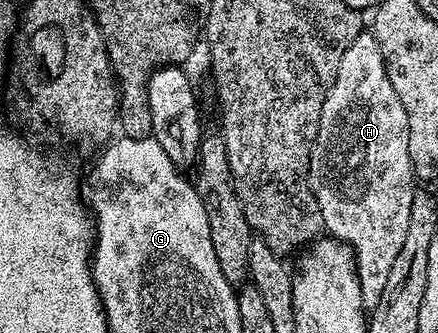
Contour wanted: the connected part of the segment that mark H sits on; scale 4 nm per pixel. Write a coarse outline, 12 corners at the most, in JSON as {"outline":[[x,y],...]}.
{"outline":[[373,30],[344,49],[310,154],[323,228],[372,309],[416,190]]}

